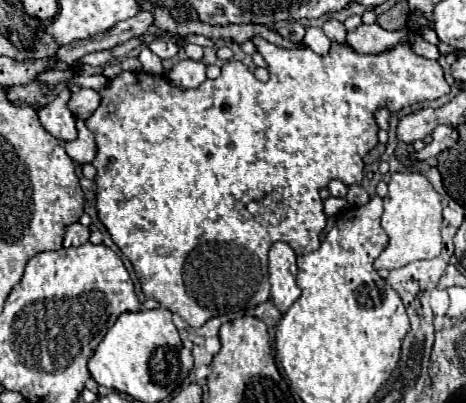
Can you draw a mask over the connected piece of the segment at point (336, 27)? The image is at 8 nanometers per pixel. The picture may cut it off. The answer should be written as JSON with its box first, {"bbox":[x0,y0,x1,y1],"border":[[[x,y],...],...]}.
{"bbox":[322,19,347,43],"border":[[[330,19],[322,25],[322,31],[326,33],[326,37],[330,41],[338,41],[338,43],[344,43],[346,41],[347,30],[344,27],[344,23],[336,21],[336,19]]]}

